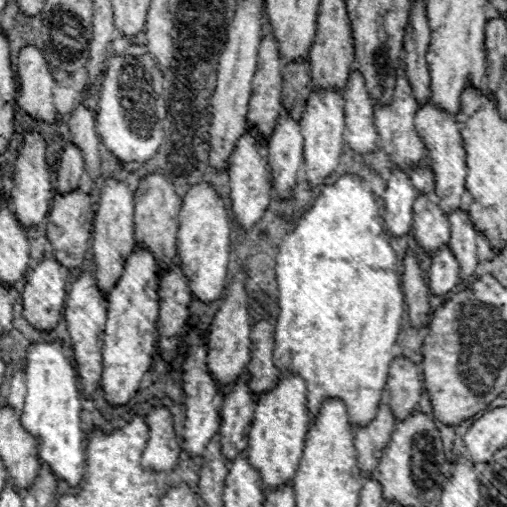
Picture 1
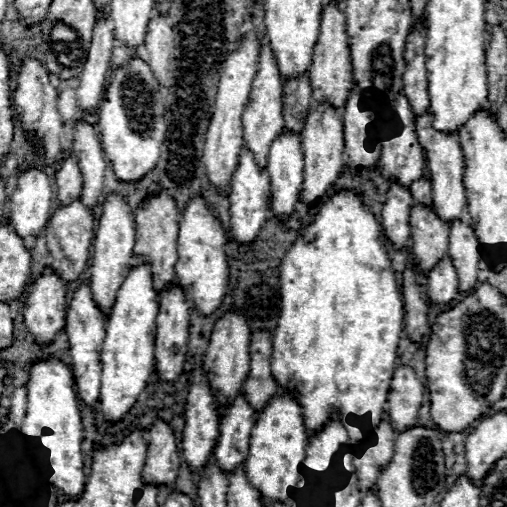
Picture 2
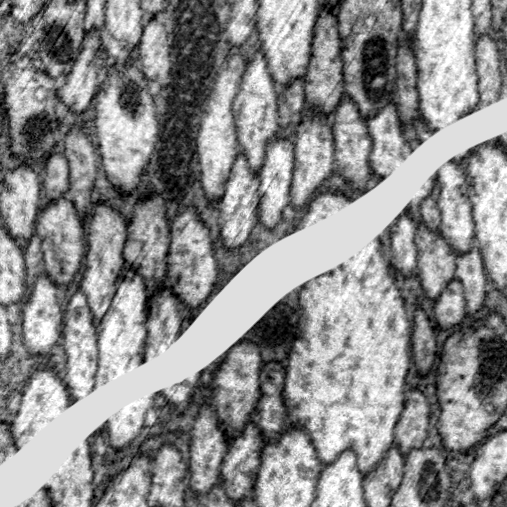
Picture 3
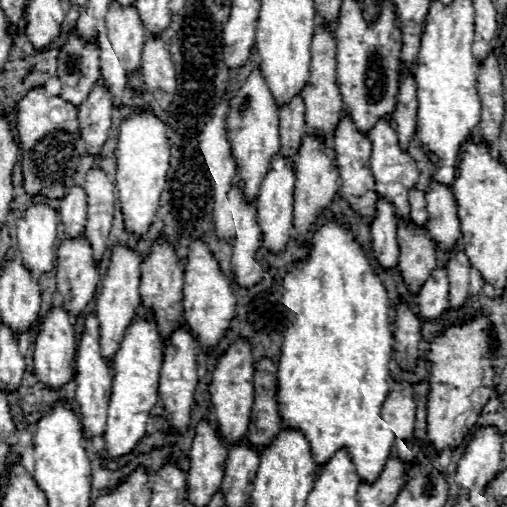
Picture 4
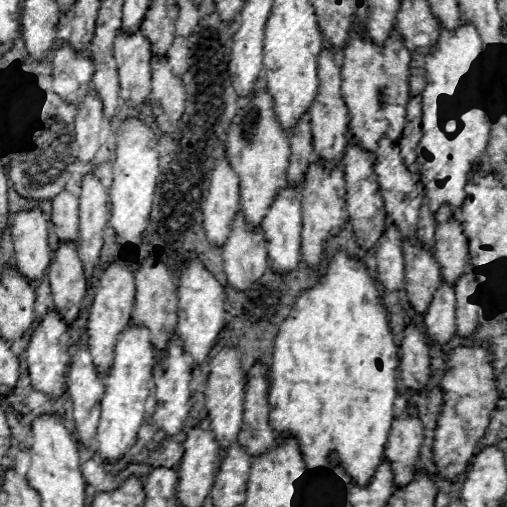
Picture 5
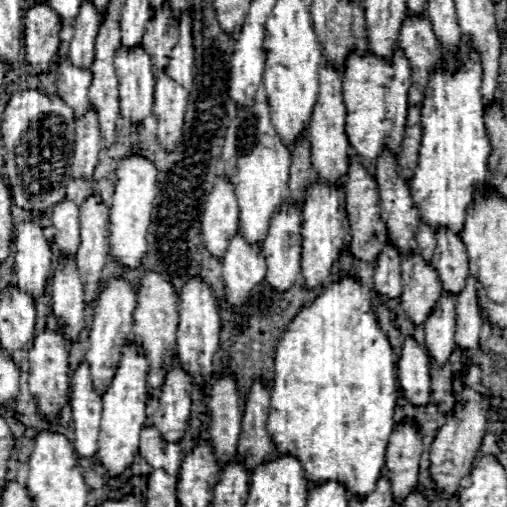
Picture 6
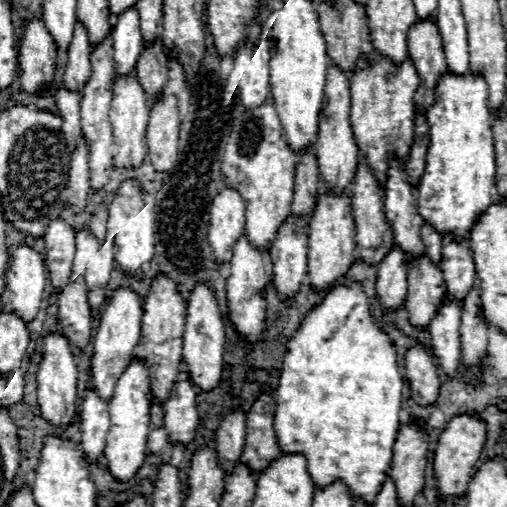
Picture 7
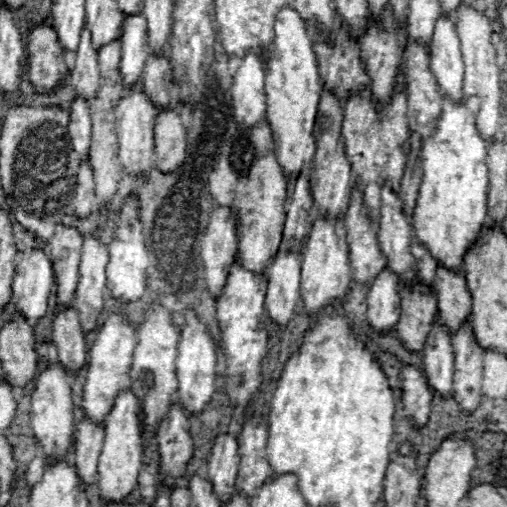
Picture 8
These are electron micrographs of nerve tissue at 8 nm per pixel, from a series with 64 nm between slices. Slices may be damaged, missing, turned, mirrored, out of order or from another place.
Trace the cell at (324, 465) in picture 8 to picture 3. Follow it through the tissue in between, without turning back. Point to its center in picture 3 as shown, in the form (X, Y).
(347, 378)

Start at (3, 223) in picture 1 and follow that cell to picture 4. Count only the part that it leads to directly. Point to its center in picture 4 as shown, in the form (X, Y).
(18, 297)

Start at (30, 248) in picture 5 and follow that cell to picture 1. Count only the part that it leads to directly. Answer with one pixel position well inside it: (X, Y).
(31, 199)

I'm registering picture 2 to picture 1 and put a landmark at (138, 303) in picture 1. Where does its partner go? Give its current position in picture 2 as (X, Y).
(138, 303)

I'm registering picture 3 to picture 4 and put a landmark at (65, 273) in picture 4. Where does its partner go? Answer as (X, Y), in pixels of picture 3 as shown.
(51, 254)

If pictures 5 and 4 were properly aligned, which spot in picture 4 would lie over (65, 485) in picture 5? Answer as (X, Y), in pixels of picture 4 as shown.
(72, 493)

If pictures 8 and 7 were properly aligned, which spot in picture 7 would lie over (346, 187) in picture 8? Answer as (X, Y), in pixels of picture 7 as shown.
(353, 177)

